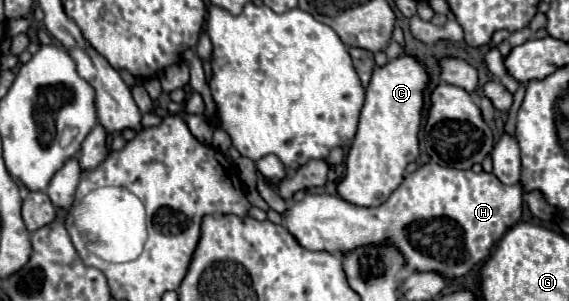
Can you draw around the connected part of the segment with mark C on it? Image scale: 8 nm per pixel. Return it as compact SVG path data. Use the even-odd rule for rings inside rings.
M397 57L385 67L373 71L367 87L365 105L361 109L357 135L349 147L345 177L337 185L337 193L359 207L377 207L401 185L405 167L419 155L419 117L423 111L423 89L429 81L425 67L409 57Z

